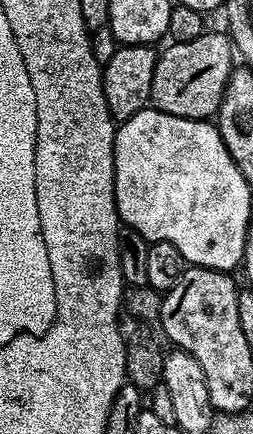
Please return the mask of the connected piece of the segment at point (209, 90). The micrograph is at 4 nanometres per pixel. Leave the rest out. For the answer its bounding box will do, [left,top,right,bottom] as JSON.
[151,33,234,119]

